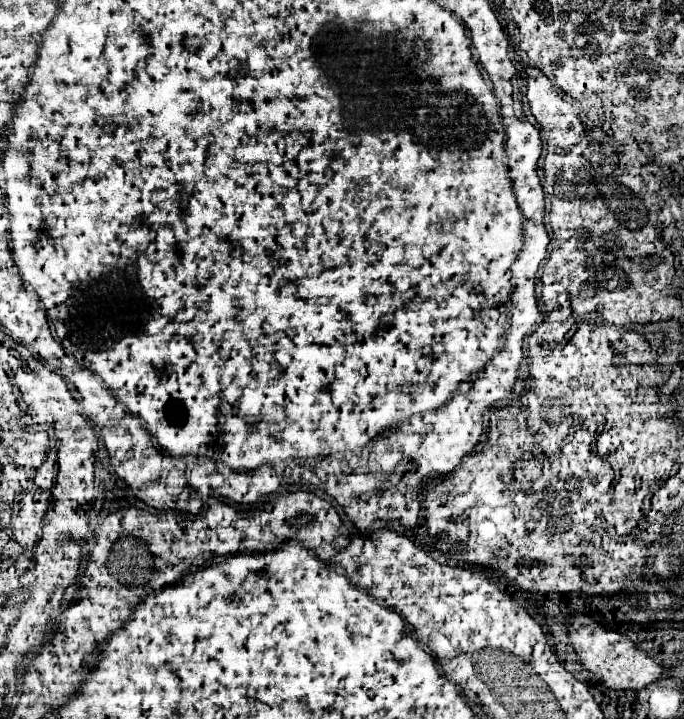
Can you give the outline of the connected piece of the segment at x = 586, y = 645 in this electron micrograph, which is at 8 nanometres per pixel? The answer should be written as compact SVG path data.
M578 614L578 617L570 619L570 643L574 645L584 667L612 689L642 689L662 675L668 675L662 665L644 655L644 651L636 649L628 637L605 628L590 615Z

